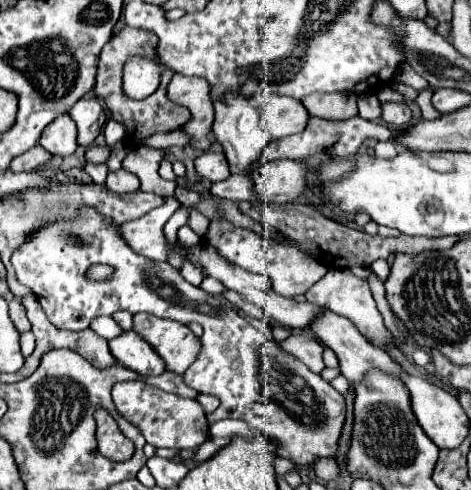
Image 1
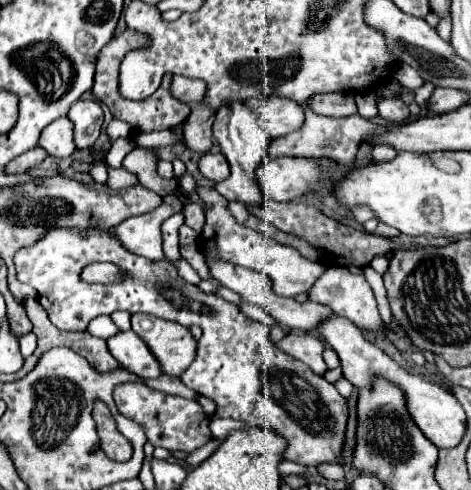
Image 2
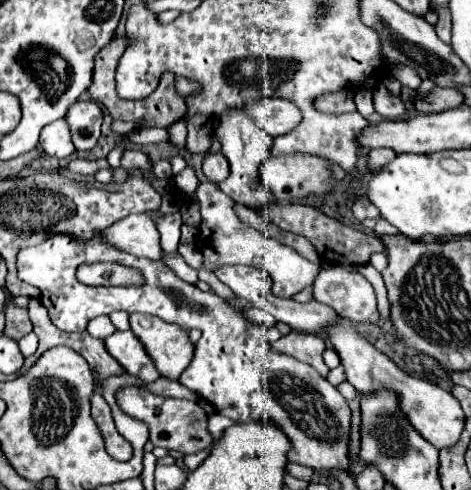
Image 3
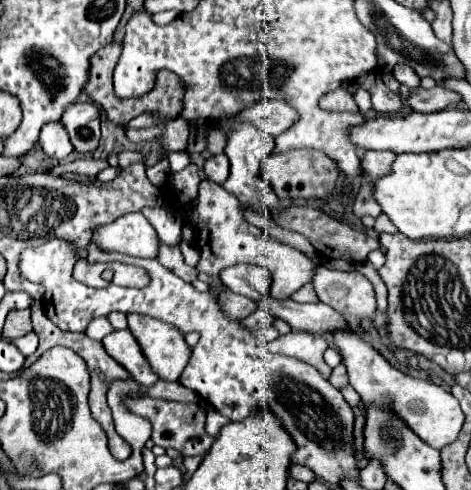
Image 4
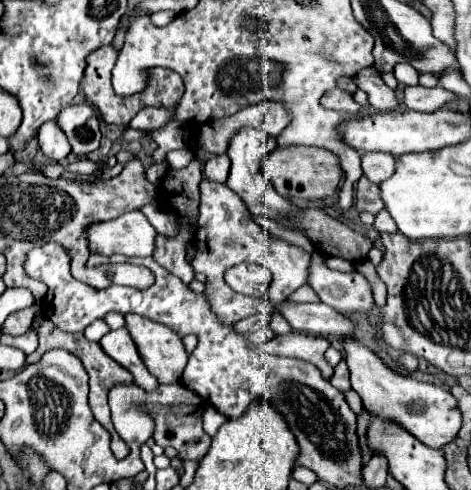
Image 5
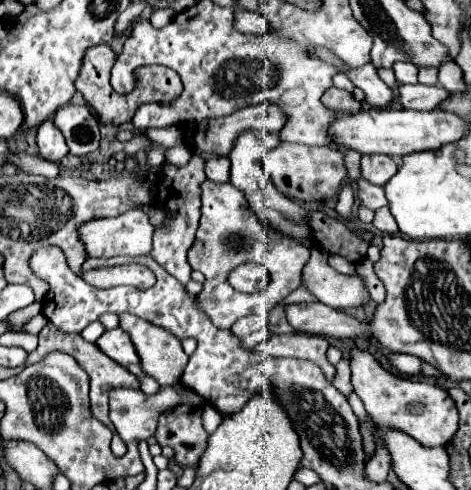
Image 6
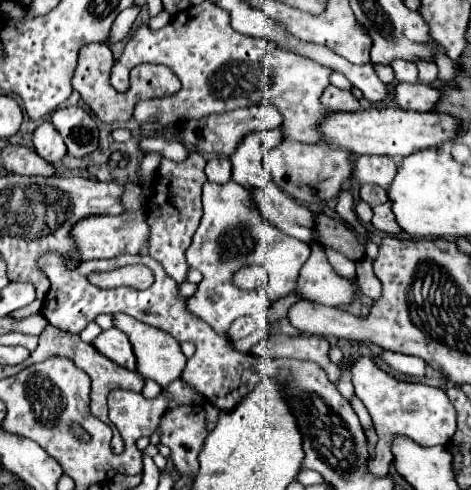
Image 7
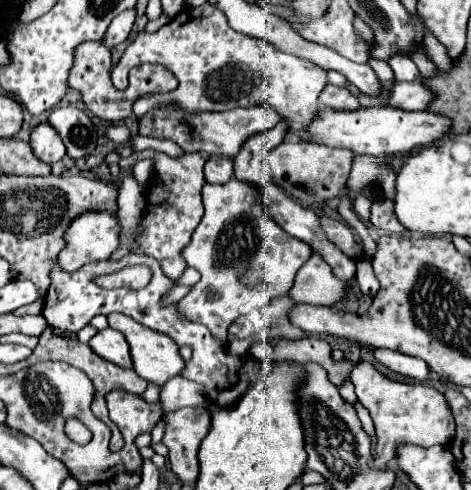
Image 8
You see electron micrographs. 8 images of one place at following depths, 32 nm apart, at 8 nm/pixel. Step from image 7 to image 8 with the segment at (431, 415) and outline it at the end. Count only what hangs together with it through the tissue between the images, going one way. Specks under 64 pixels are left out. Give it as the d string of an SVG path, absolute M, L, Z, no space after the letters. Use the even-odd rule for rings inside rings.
M360 362L352 370L350 380L356 386L358 402L364 408L368 408L376 426L376 434L378 434L376 466L378 468L384 468L396 456L398 446L414 444L414 446L430 448L436 444L448 444L448 440L452 440L454 436L452 412L446 404L446 398L438 390L432 390L432 386L400 384L400 382L388 380L368 362Z

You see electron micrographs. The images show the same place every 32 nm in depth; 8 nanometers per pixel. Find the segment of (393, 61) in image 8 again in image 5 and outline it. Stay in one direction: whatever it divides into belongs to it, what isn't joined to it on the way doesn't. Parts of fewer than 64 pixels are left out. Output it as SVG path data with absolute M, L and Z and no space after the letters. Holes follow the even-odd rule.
M396 64L394 76L402 86L416 86L418 84L418 72L410 64Z

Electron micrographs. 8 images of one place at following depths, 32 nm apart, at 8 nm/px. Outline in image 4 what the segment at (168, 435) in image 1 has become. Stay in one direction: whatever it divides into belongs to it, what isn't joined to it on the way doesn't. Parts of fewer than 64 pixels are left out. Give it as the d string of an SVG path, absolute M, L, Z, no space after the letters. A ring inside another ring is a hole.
M134 398L134 400L128 400L126 406L132 412L136 412L136 414L140 414L140 416L144 416L152 422L154 444L158 444L162 448L176 448L184 458L206 454L210 450L210 444L214 442L214 438L208 436L206 430L204 430L206 410L198 404L164 402L164 400L152 400L152 398Z

